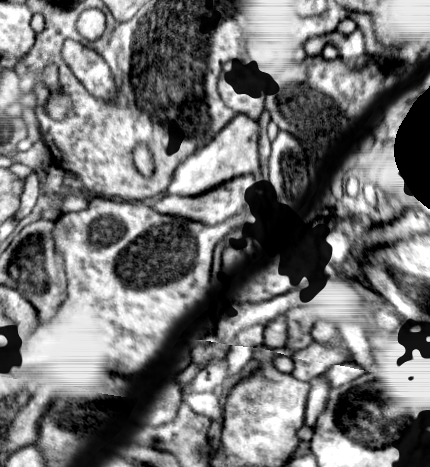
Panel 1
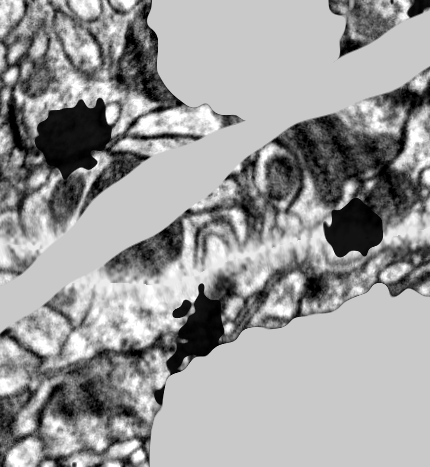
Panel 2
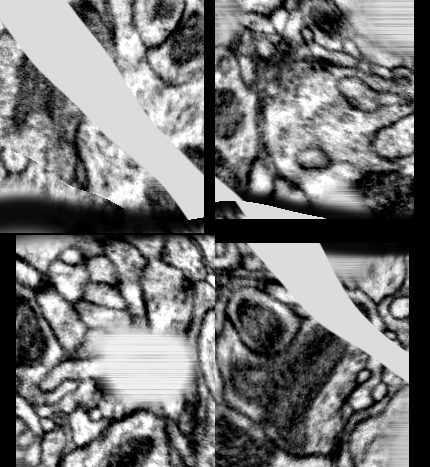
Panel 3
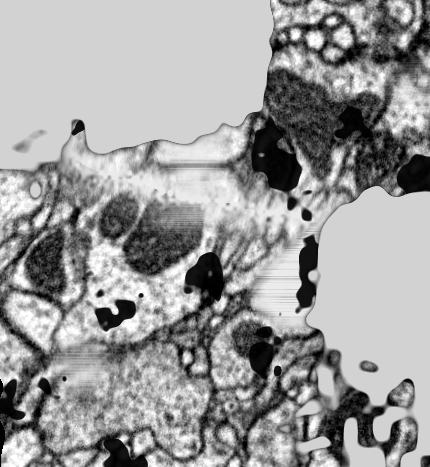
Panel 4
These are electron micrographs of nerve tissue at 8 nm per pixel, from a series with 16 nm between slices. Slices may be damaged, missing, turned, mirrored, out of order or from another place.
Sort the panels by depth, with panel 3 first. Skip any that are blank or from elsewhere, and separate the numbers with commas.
3, 1, 2, 4

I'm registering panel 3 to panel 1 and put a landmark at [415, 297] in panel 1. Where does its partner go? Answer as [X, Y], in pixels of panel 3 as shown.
[126, 448]

